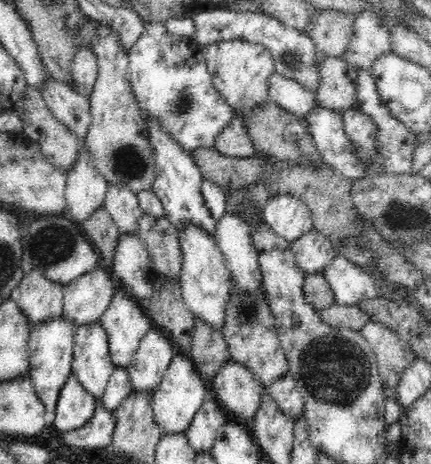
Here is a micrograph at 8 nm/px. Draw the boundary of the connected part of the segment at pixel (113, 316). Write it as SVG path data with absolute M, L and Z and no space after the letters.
M119 290L101 315L99 321L107 331L109 352L115 366L131 364L141 339L152 327L144 311L138 300Z

